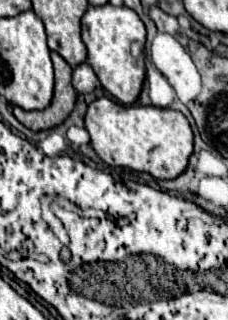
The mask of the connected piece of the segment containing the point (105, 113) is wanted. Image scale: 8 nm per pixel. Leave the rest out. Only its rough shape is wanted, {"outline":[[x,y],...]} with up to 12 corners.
{"outline":[[97,98],[85,130],[109,166],[177,178],[183,112]]}

